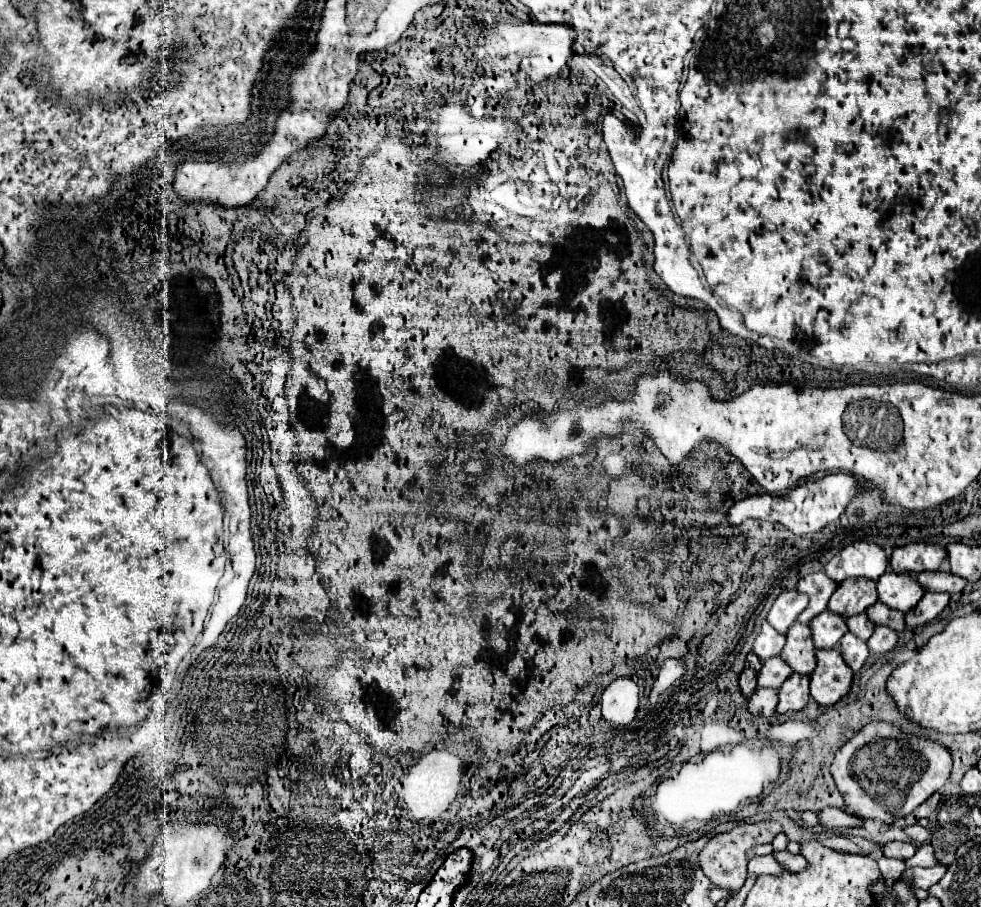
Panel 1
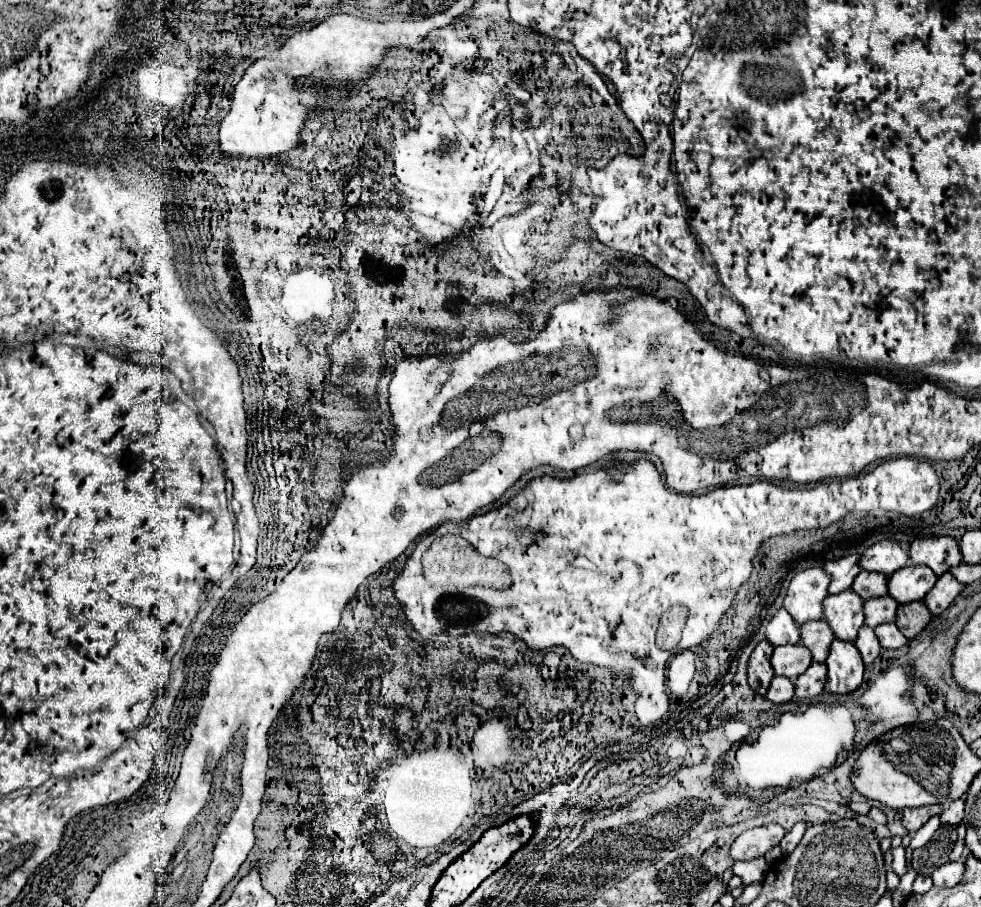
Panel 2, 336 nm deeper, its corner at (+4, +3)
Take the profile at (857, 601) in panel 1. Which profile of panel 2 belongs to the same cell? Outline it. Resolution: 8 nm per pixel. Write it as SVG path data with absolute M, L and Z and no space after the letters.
M860 571L860 575L854 579L852 589L862 597L882 597L888 595L888 577L880 573L870 573L870 571Z

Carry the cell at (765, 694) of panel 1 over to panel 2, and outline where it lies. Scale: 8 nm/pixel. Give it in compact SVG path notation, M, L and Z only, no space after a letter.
M774 677L766 693L766 699L780 705L780 703L788 703L792 697L794 697L794 683L788 677Z

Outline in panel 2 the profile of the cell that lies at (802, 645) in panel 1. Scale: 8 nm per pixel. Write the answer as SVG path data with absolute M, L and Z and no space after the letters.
M824 619L820 621L808 621L800 627L802 631L802 645L806 645L812 653L814 661L826 661L828 651L830 651L830 643L836 639L832 629L828 627L828 623Z

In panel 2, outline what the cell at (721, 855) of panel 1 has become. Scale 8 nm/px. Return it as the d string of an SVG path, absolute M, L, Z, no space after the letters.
M762 825L750 831L744 831L730 849L730 855L734 861L750 861L756 857L766 855L774 845L782 841L786 835L786 829L780 825Z

